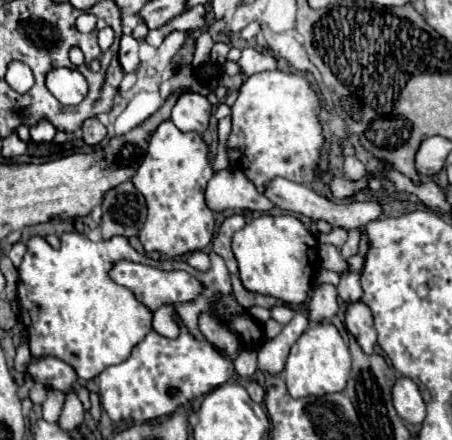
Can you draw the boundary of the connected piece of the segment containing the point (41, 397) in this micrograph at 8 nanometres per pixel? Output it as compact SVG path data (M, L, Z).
M35 382L29 393L29 399L34 404L43 404L47 398L48 388L41 383Z

